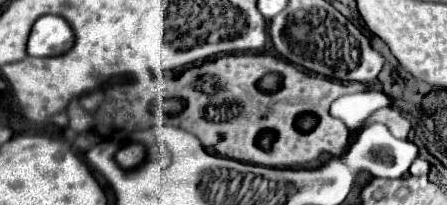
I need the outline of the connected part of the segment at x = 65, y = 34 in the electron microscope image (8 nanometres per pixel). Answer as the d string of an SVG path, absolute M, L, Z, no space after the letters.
M40 16L28 38L30 56L60 56L74 46L72 28L60 16Z

